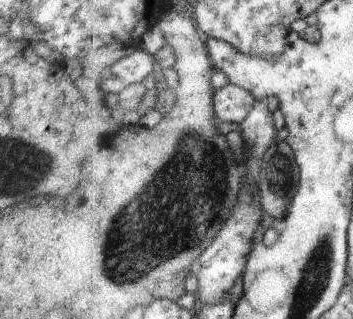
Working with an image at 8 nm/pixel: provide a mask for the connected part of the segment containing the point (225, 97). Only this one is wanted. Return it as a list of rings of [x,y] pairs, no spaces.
[[[231,82],[215,94],[215,111],[220,120],[241,125],[250,116],[257,101],[249,89]]]

